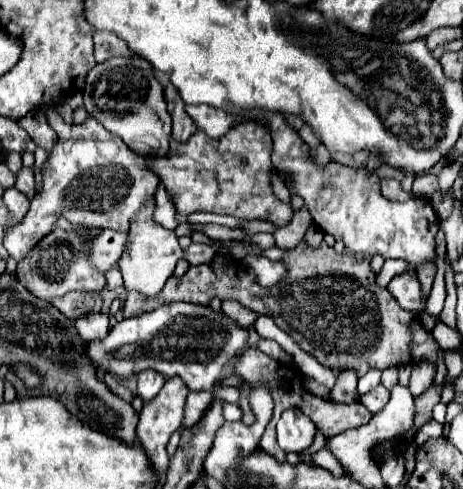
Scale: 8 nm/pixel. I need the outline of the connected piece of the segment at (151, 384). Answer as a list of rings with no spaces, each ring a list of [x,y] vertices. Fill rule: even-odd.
[[[144,370],[142,374],[138,374],[138,396],[144,402],[150,402],[158,396],[164,382],[166,378],[162,378],[162,374],[154,374],[154,370]]]

